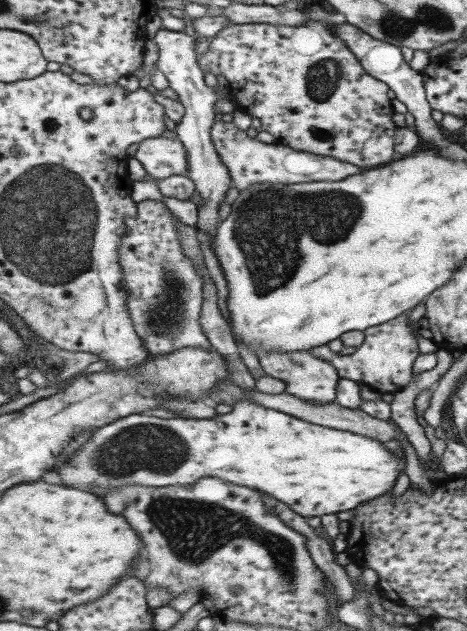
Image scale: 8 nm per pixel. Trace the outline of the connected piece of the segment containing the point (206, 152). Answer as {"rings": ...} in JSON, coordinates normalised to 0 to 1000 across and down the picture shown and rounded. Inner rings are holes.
{"rings":[[[345,44],[328,62],[338,73],[336,106],[358,120],[364,139],[381,149],[383,160],[396,173],[388,192],[377,197],[381,219],[394,227],[403,249],[403,279],[420,290],[420,301],[433,315],[433,326],[422,328],[422,361],[452,374],[452,391],[458,395],[463,369],[475,350],[469,349],[469,328],[482,322],[486,303],[499,295],[490,266],[465,242],[452,206],[469,185],[456,177],[456,170],[469,157],[484,154],[495,157],[497,141],[490,135],[448,138],[439,132],[439,116],[430,106],[422,81],[418,81],[420,62],[396,49],[366,49]]]}

